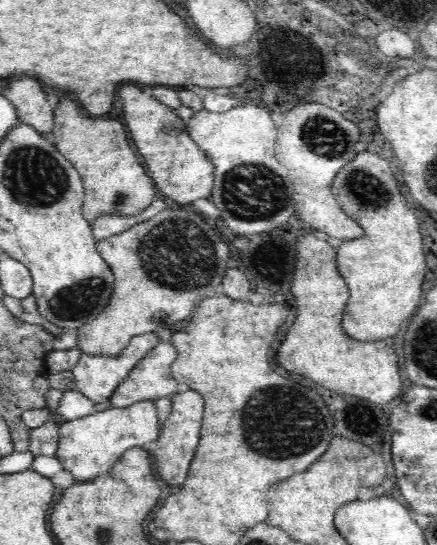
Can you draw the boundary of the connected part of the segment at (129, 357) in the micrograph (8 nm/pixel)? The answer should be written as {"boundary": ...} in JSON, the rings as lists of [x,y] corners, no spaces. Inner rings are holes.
{"boundary":[[[158,332],[142,333],[133,337],[129,345],[125,347],[125,351],[117,357],[105,357],[104,355],[85,355],[81,354],[77,365],[72,369],[76,389],[81,392],[87,399],[90,399],[94,405],[103,405],[109,403],[113,393],[121,382],[125,381],[129,373],[135,369],[137,363],[146,356],[153,347],[157,347],[161,343],[161,339],[157,336]]]}

